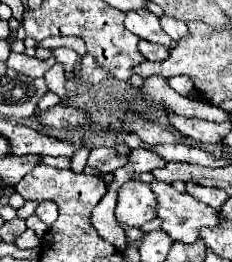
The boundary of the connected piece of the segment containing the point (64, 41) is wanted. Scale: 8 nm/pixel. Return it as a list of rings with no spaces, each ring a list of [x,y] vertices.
[[[55,36],[55,38],[45,38],[39,46],[43,48],[71,48],[75,50],[77,54],[85,56],[87,50],[85,50],[85,42],[77,36]]]

